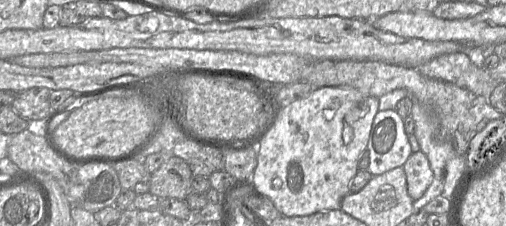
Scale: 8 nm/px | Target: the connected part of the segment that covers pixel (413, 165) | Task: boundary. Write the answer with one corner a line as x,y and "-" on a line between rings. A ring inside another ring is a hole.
412,152
402,166
406,174
407,191
413,201
419,199
433,181
433,171
426,155

